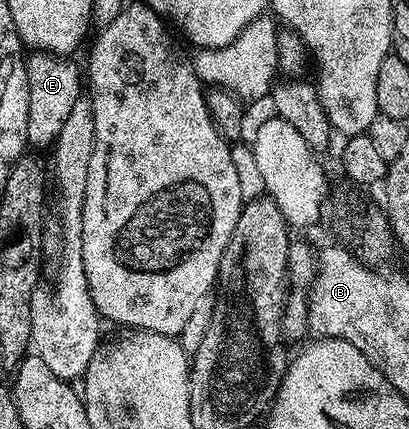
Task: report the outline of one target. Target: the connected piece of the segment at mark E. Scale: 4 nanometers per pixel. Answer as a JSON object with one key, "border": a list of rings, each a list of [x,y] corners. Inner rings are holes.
{"border":[[[34,53],[26,59],[26,76],[28,77],[28,129],[26,141],[31,148],[49,148],[58,140],[60,129],[64,129],[64,121],[68,121],[68,113],[72,113],[72,105],[84,95],[84,75],[70,57]]]}

